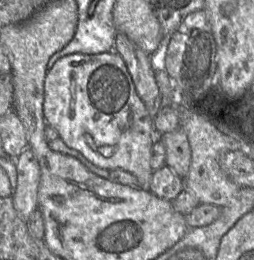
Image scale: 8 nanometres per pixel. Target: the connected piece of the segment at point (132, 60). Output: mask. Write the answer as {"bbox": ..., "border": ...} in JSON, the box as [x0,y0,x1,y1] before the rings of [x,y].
{"bbox":[114,33,163,120],"border":[[[116,33],[114,51],[123,59],[139,98],[154,120],[163,106],[163,99],[155,81],[150,56],[123,33]]]}

